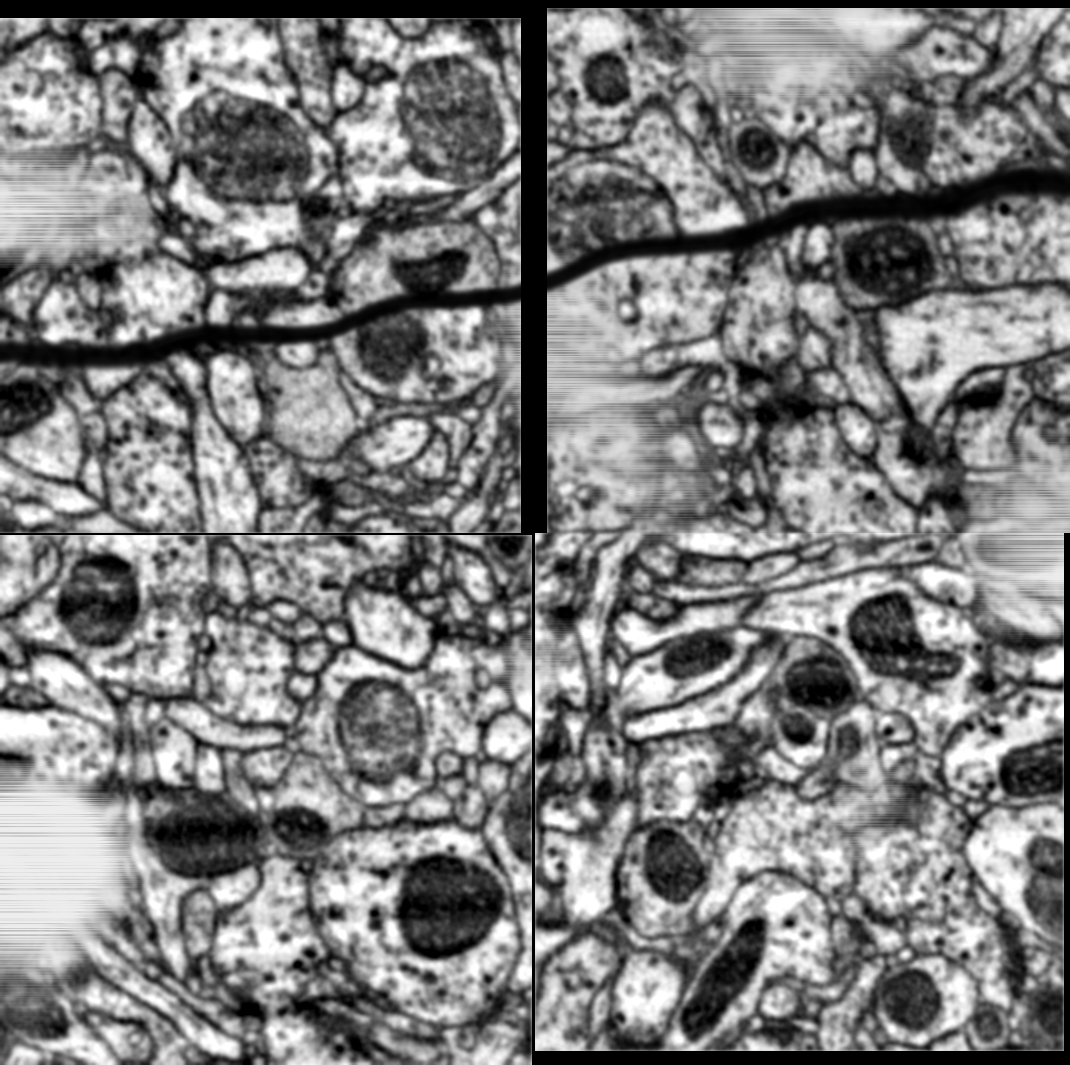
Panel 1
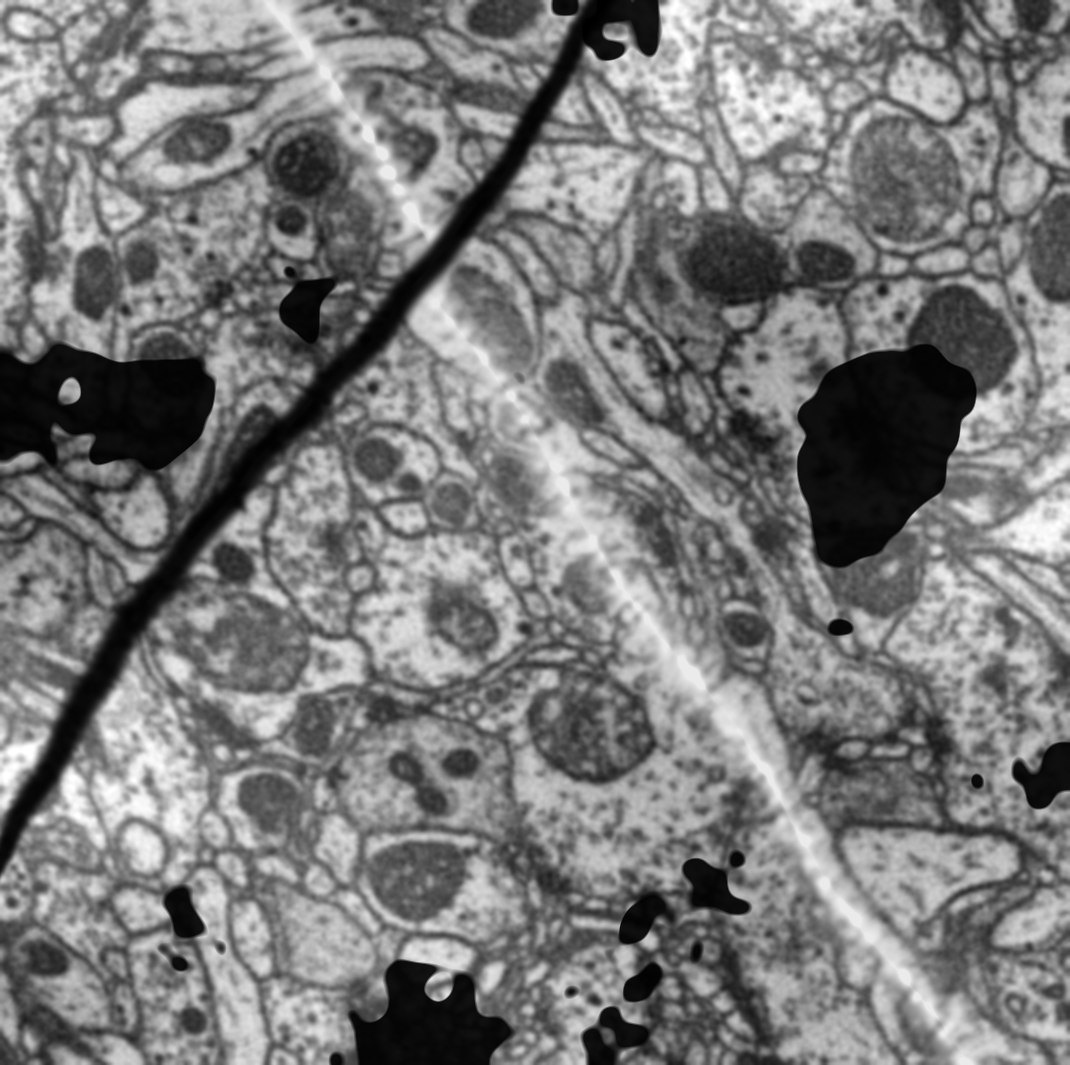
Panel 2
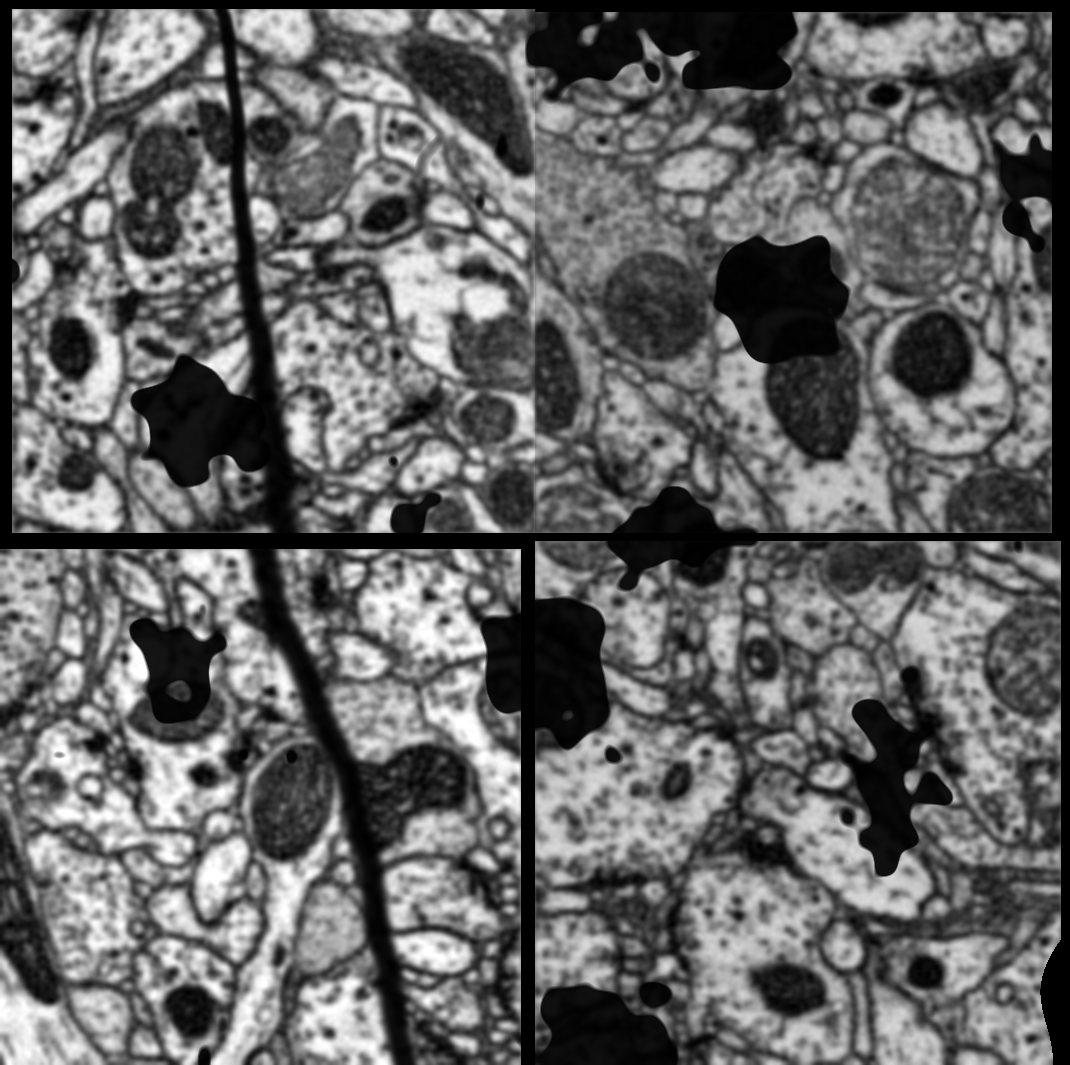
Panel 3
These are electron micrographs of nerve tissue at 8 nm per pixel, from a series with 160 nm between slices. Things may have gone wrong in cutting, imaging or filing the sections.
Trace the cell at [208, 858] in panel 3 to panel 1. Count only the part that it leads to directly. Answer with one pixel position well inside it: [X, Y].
[230, 499]

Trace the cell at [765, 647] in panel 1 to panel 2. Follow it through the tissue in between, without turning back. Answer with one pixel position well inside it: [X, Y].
[118, 210]

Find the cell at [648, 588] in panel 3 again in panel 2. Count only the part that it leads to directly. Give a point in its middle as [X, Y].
[648, 808]

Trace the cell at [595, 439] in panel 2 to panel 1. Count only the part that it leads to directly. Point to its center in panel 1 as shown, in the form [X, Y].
[131, 1042]

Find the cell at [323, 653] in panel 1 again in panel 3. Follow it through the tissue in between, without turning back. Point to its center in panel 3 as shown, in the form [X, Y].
[865, 128]

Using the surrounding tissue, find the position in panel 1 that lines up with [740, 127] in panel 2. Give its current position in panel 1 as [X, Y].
[224, 689]

